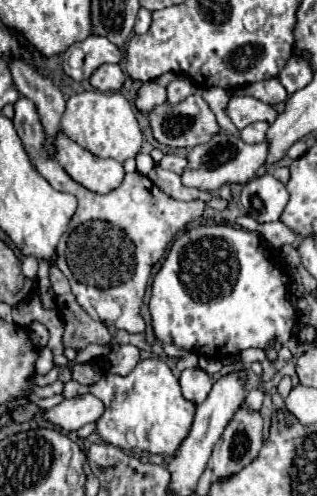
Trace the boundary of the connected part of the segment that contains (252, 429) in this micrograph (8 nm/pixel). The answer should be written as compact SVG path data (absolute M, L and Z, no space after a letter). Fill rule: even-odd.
M242 404L214 446L210 464L216 478L228 478L256 458L264 442L262 428L260 412L250 412Z

